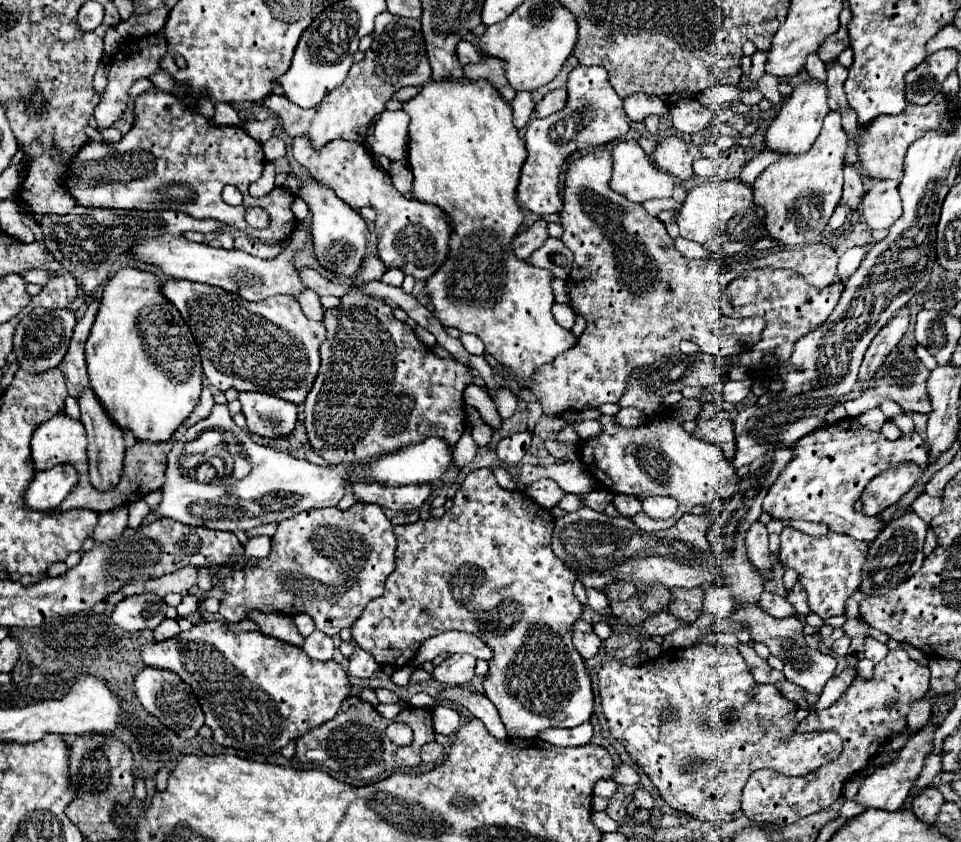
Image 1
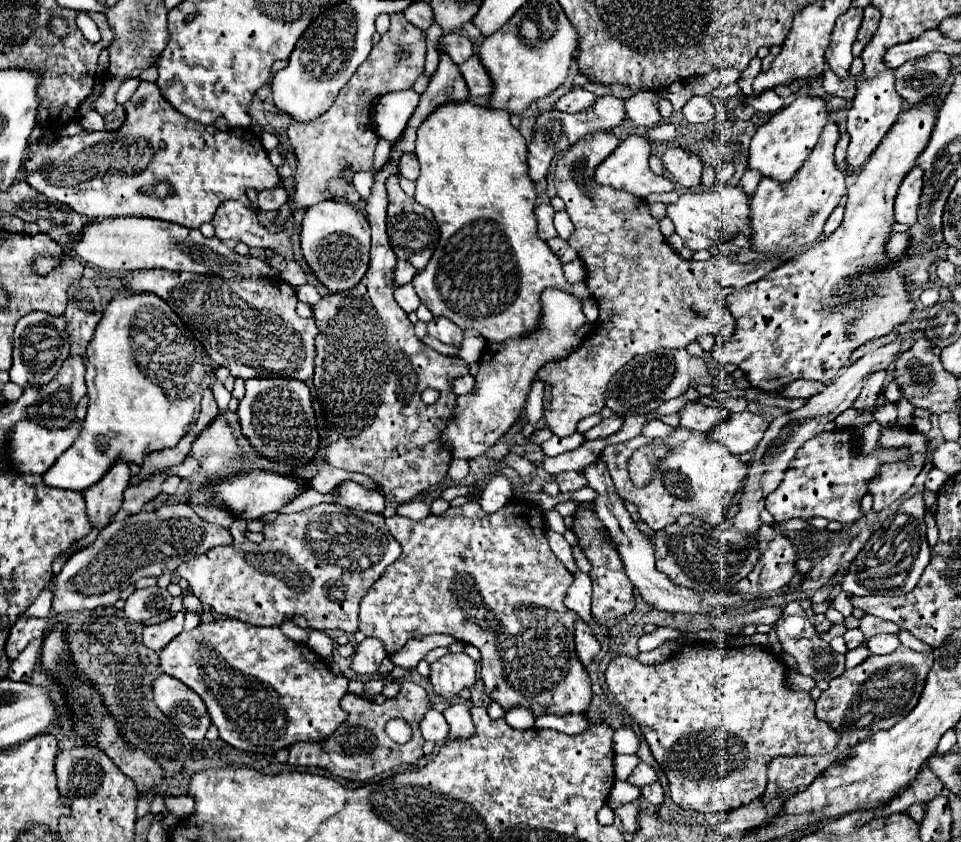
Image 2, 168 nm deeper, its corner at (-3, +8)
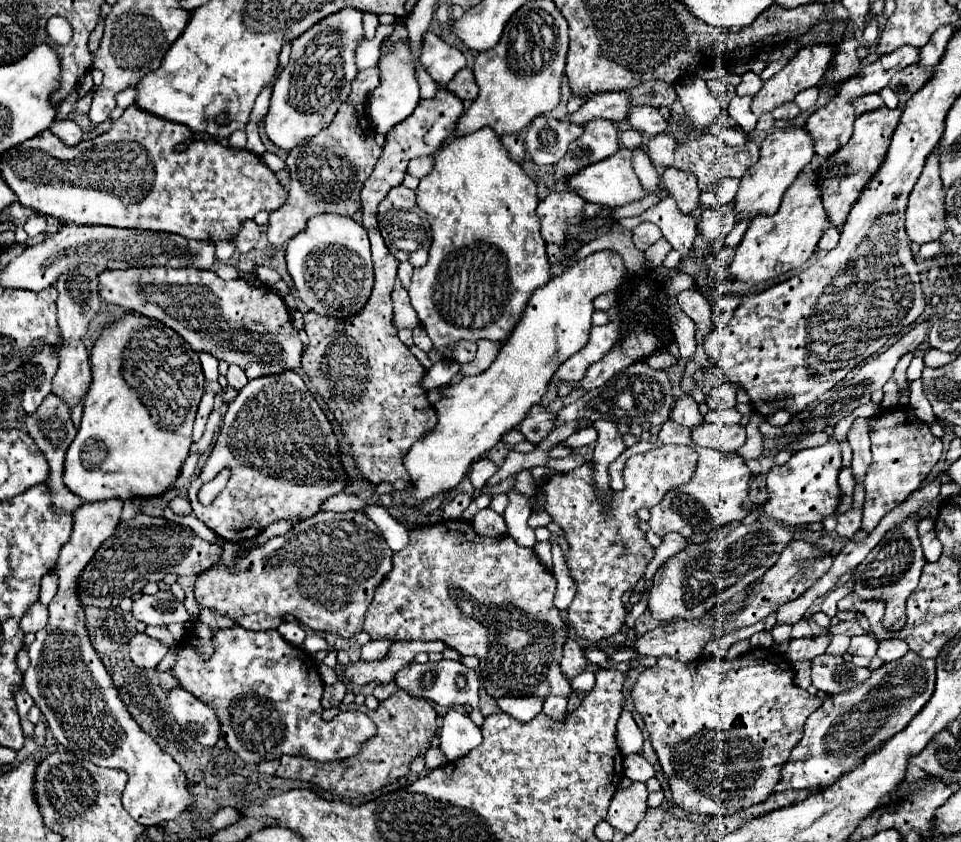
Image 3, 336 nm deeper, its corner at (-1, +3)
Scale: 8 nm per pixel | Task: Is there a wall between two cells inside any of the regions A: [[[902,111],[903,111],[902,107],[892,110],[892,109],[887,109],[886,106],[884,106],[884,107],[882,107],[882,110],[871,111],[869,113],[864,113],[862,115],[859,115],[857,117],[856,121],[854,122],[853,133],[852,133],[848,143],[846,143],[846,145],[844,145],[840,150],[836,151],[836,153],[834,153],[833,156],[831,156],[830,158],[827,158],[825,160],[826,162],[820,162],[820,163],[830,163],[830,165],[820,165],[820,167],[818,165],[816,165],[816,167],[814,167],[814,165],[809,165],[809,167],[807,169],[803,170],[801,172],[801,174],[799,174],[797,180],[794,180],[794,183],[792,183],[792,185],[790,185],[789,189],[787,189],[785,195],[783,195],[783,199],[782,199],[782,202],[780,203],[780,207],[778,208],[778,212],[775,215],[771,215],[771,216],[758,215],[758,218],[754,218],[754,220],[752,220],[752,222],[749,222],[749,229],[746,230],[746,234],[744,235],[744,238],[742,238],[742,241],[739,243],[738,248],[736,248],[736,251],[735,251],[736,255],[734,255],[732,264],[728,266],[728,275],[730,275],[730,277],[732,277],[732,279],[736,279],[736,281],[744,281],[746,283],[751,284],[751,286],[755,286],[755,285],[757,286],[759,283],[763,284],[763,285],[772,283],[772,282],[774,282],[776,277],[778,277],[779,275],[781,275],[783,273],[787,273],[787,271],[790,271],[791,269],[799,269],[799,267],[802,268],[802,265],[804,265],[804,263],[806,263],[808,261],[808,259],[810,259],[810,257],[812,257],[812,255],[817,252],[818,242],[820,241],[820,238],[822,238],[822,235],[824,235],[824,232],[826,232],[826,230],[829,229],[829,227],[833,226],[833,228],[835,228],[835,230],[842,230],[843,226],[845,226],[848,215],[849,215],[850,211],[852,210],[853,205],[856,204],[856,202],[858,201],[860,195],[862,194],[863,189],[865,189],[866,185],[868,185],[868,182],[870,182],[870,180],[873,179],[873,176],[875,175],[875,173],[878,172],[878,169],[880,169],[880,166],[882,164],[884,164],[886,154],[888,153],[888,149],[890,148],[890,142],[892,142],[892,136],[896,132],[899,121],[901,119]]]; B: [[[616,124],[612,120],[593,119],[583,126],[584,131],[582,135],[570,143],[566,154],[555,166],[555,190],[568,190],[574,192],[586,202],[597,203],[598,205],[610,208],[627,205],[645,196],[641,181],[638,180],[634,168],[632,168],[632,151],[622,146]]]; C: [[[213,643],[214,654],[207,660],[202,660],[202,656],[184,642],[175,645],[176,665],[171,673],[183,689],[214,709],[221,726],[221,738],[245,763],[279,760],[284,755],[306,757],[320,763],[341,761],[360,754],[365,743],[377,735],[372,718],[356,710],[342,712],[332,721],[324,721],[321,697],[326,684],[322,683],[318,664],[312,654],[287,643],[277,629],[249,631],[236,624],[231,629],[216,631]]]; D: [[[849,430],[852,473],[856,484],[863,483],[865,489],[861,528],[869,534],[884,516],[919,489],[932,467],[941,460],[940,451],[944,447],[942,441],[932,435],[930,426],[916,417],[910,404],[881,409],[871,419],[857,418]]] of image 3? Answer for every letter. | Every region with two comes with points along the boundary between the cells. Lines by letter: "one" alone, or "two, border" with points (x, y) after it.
A: two, border (816, 167), (816, 175), (820, 184), (820, 199), (826, 213), (826, 220), (831, 225)
B: two, border (621, 145), (614, 154), (592, 162), (569, 176), (565, 183), (571, 190)
C: one
D: two, border (868, 419), (870, 461), (863, 482)

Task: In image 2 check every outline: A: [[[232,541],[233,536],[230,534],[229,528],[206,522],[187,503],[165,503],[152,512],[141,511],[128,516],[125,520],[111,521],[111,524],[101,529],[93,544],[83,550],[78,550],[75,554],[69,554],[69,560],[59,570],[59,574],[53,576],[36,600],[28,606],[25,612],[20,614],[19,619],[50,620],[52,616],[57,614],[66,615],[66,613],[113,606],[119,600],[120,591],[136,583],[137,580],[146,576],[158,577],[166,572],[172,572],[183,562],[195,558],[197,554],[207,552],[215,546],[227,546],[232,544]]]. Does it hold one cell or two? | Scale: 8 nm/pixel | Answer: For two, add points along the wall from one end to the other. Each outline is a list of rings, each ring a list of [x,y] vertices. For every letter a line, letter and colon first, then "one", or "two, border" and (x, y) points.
A: two, border (47, 587), (52, 595), (50, 606), (54, 614)

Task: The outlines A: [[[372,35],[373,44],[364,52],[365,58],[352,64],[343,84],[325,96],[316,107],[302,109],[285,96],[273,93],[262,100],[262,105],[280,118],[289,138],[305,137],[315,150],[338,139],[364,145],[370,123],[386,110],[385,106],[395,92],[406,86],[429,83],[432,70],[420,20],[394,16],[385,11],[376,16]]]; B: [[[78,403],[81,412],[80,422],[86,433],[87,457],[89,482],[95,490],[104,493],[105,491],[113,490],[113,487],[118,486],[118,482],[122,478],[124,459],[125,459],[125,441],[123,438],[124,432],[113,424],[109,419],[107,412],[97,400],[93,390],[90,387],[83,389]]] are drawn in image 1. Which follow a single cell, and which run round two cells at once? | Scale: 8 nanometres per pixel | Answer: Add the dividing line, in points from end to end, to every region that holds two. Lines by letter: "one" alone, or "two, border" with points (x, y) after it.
A: one
B: one

